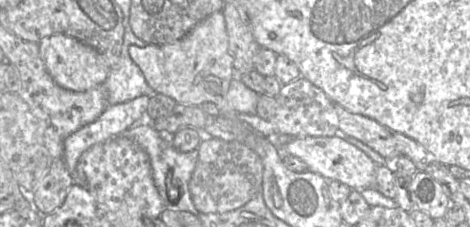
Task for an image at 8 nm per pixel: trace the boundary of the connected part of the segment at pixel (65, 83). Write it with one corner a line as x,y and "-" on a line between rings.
62,33
53,34
42,39
39,42
39,52
47,72
55,83
68,90
83,92
100,86
111,70
103,56
96,49

